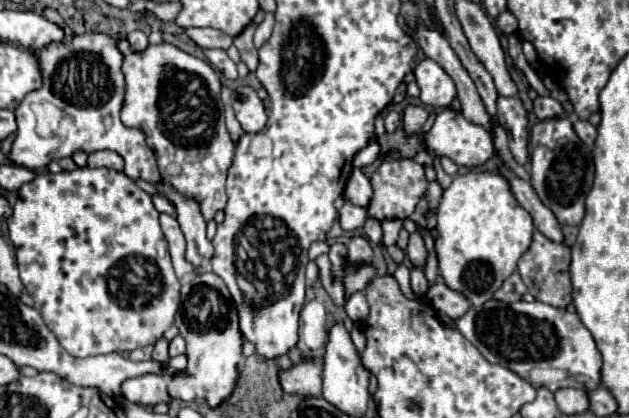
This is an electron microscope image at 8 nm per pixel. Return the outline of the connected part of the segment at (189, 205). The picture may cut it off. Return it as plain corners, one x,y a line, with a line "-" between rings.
171,184
161,186
163,194
169,202
177,208
177,220
187,240
187,260
193,262
197,272
211,270
211,256
213,256
213,244
207,240
205,232
205,218
201,216
201,208
197,200
189,200
187,196
181,196

